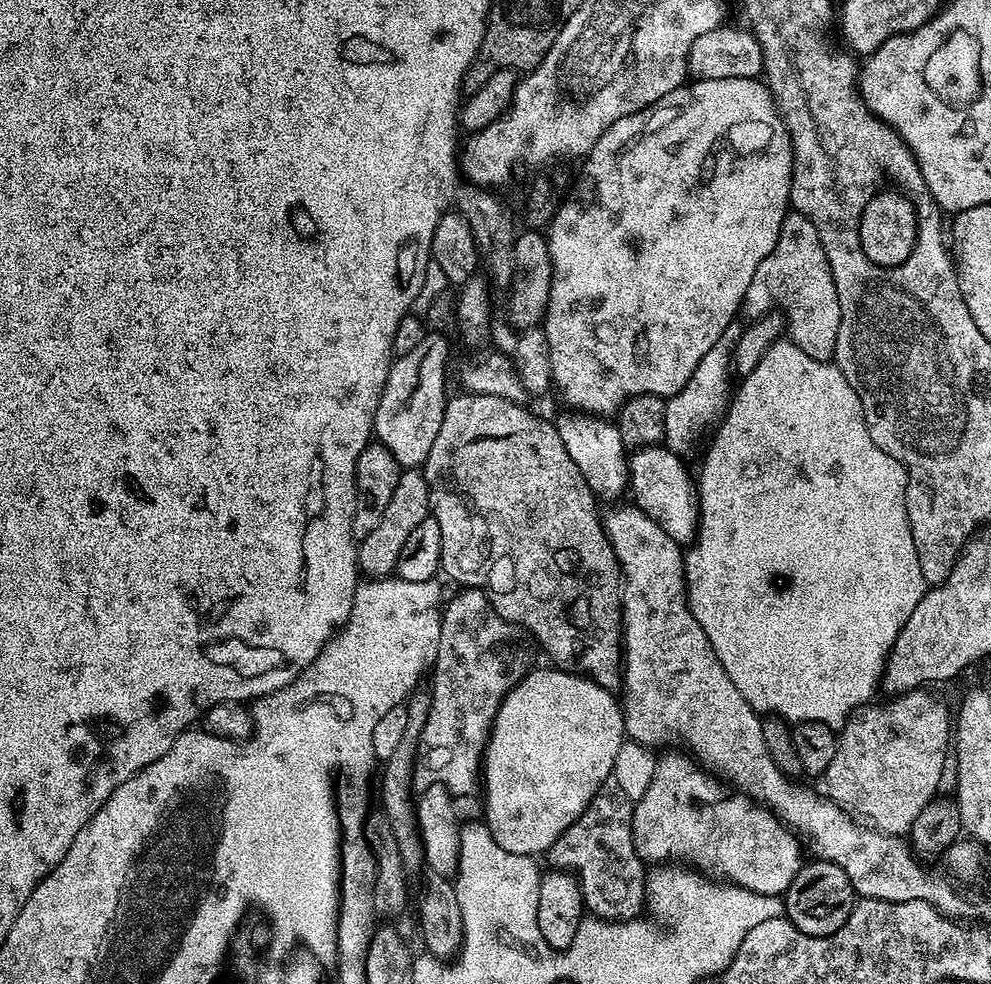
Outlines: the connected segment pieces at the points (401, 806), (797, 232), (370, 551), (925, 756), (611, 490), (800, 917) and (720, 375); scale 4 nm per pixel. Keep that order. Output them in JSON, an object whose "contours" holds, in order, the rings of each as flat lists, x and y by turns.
{"contours":[[[417,690,408,697,406,707,408,721,406,731,402,733,402,743,389,760,383,761,384,777,380,780,379,807,390,822,390,830,394,830,394,842,398,842,398,854,402,854,402,862,409,873,416,874,419,868,425,867,424,847,420,841,420,827,416,821,416,800,414,799,413,772,416,764,416,745,422,734,426,718,430,718,431,691]],[[792,210,782,222,778,242,774,250,758,262,754,278,744,295,743,315,748,318,760,317,765,312,779,310,786,321,786,336,810,358,831,361,836,354,838,342,838,290,834,286,834,274,830,262,826,262,826,250,822,250,822,238,814,230,814,222,806,214]],[[405,468,398,478,398,486,394,486,394,495,378,526,366,538,358,541,356,562,359,571,368,578,388,578,395,573,398,554,402,552,402,545,410,533,416,529,418,522,422,522,430,515,428,506,428,487,426,478,420,468]],[[927,687,913,688,912,691,904,692,901,696,891,697,891,699,887,701,889,704,884,704,881,708,876,705,876,702,872,702,853,712,850,719,848,719,848,723,844,725,842,731,839,733,836,753,834,754,834,762,830,762,830,766,822,774,822,781,824,780,825,786,828,787,828,789,826,789,828,799,835,802,835,804,839,804,841,809,863,818,871,827,878,828,880,831,888,833,889,836,903,837,911,828,918,814,921,813,922,808,931,803,937,795,936,779,939,778,940,768,949,755,948,708,932,692,935,691,929,690]],[[564,410,560,417,555,417,554,423,562,438,562,446,566,446,566,454,570,454,574,466,582,470,582,478,586,478,586,486,590,486,592,495,601,501,619,501,620,491,628,488,630,452,615,423,603,416,575,410]],[[815,858,809,861,809,864,808,861,801,863,794,882,790,882,787,892,783,893,784,916,802,930,802,934,829,936,846,926,846,918,850,918,858,897,842,866]],[[736,322,727,327,723,331,722,337,714,342,710,350,706,352,705,357,702,358,701,362,698,362,694,374,691,375,685,387,665,401,664,433,669,441,673,441,670,442,674,445,677,453,684,453,683,451,703,426,725,409,730,396,728,380,730,378,729,373,732,372,732,349,735,347,742,329,743,327]]]}

